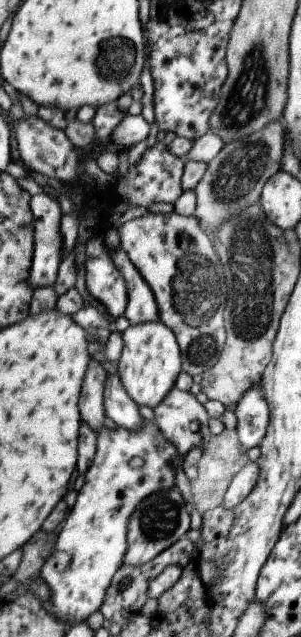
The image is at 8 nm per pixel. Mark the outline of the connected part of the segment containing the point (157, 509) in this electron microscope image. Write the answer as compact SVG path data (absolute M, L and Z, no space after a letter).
M176 488L150 493L146 499L138 501L126 523L126 553L122 557L121 565L144 565L163 549L170 547L189 530L188 515L185 501Z

